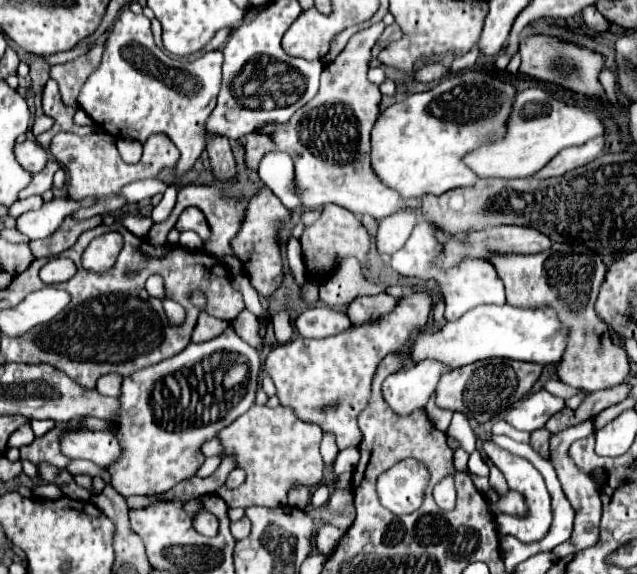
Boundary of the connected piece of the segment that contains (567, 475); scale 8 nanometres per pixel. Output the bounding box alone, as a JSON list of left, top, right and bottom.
[550,418,602,558]

